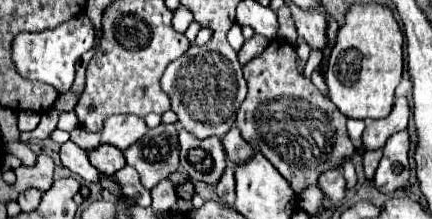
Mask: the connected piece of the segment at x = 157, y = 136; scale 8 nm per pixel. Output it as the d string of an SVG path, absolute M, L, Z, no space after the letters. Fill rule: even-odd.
M159 125L149 129L125 153L127 165L135 167L141 183L151 189L167 179L179 167L179 143L175 125Z

